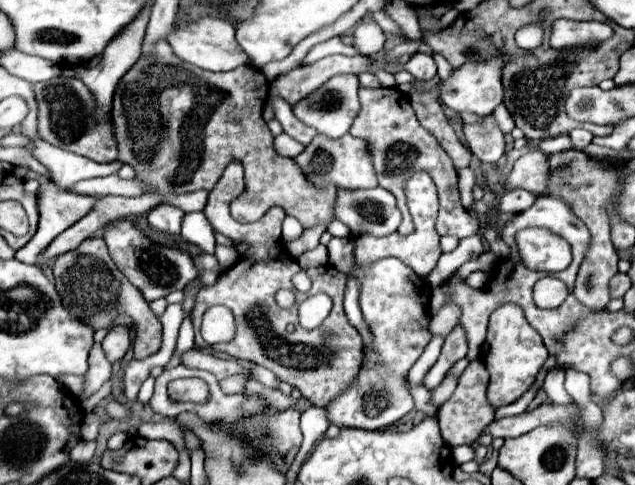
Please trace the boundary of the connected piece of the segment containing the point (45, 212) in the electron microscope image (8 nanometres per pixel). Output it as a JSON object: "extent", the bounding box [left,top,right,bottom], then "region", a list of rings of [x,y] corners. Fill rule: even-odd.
{"extent":[16,177,96,265],"region":[[[38,177],[40,181],[40,197],[38,197],[38,211],[40,211],[40,223],[38,223],[38,231],[36,235],[30,239],[30,243],[26,243],[22,249],[16,251],[16,259],[28,265],[36,265],[38,257],[44,253],[44,249],[48,247],[48,243],[52,243],[52,239],[56,239],[56,235],[60,235],[62,231],[66,231],[70,225],[74,225],[78,219],[82,219],[94,205],[96,197],[90,195],[80,195],[80,193],[72,193],[72,191],[62,191],[58,189],[52,181]]]}

